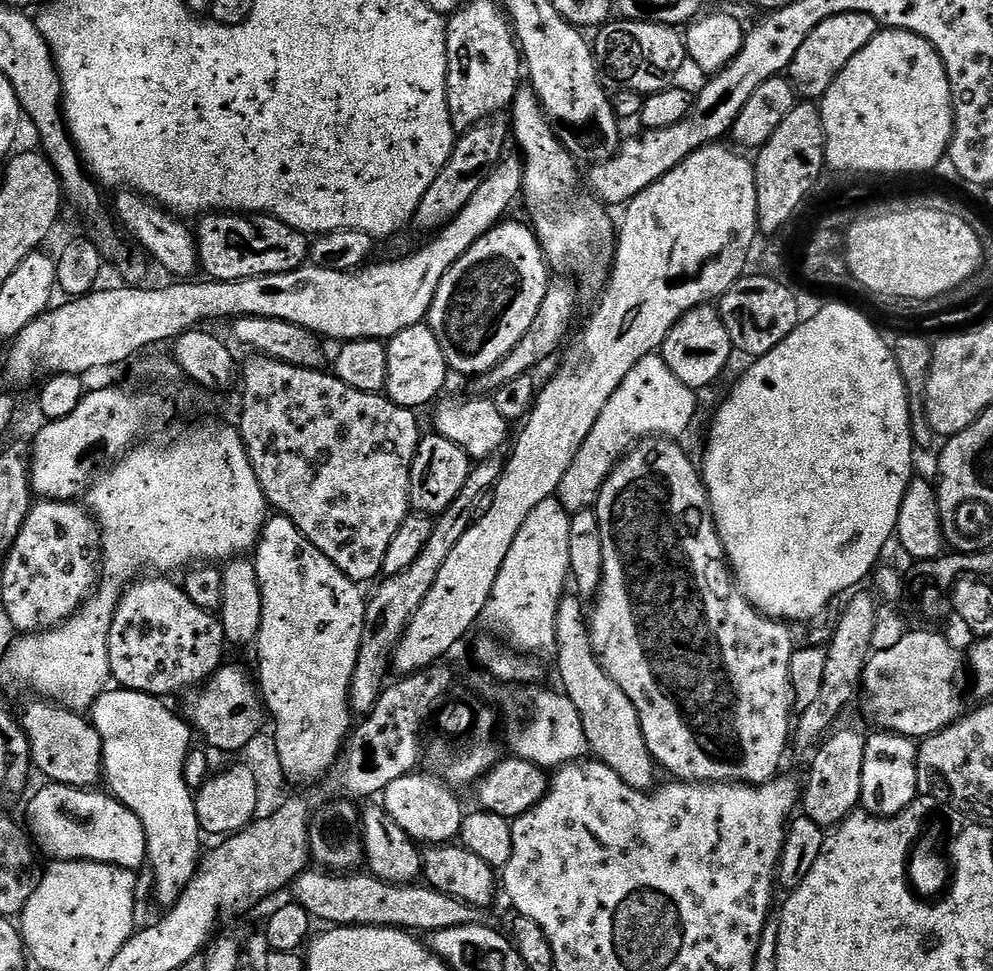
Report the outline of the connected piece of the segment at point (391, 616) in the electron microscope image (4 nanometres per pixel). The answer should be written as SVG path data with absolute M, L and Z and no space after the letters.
M497 454L473 463L470 478L466 478L466 486L462 486L458 498L454 498L454 502L450 502L448 509L435 517L430 542L426 542L422 554L418 554L418 558L414 558L414 563L406 566L402 574L387 577L383 581L385 584L365 603L358 662L354 666L349 692L349 707L353 713L367 714L376 707L378 698L386 687L384 675L390 672L390 661L392 653L396 650L396 643L402 638L418 606L422 606L426 594L430 594L430 586L434 586L434 578L438 578L438 570L442 570L442 562L446 562L450 550L454 550L454 545L460 541L462 534L470 530L479 502L482 497L491 493L496 480L502 474L504 462L505 457Z

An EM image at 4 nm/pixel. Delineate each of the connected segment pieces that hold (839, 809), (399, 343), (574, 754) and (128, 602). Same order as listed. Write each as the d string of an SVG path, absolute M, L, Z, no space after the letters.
M840 728L824 737L815 749L808 781L802 784L802 812L825 830L839 826L851 812L860 808L862 758L866 758L866 736L856 728Z
M427 322L406 326L406 330L394 334L391 340L387 341L386 347L388 353L384 392L389 400L403 408L421 410L420 408L426 407L428 403L431 405L441 399L440 391L448 384L450 369L446 354L442 354L442 346Z
M483 678L476 684L488 700L493 700L504 715L504 724L508 727L508 744L511 755L526 762L534 762L539 768L555 770L565 764L574 764L589 755L588 739L582 730L582 722L574 702L559 691L547 692L541 686L506 684Z
M137 579L125 588L123 596L120 597L120 605L116 608L116 613L112 619L110 634L108 635L108 657L110 658L112 680L121 688L129 688L135 692L145 692L151 696L159 696L161 698L168 698L171 692L190 691L189 693L191 693L193 690L207 684L208 679L225 663L224 648L226 649L226 641L224 638L224 627L221 626L219 619L213 613L206 610L198 610L198 606L194 606L194 602L190 602L190 598L185 594L183 587L179 583L171 584L168 580L144 579Z

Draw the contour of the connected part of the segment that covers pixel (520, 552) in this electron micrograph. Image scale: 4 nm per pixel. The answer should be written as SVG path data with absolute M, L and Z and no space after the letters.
M557 498L541 502L526 518L522 530L518 530L518 538L514 538L514 546L510 546L510 554L506 554L506 562L502 562L502 570L498 574L498 582L494 582L494 590L490 594L490 602L486 602L486 610L482 624L489 633L503 638L515 651L525 653L533 658L551 657L556 650L556 619L560 599L566 595L570 584L570 526L572 516L563 508Z

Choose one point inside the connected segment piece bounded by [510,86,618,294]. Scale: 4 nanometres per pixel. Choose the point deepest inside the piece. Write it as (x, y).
(576, 232)

